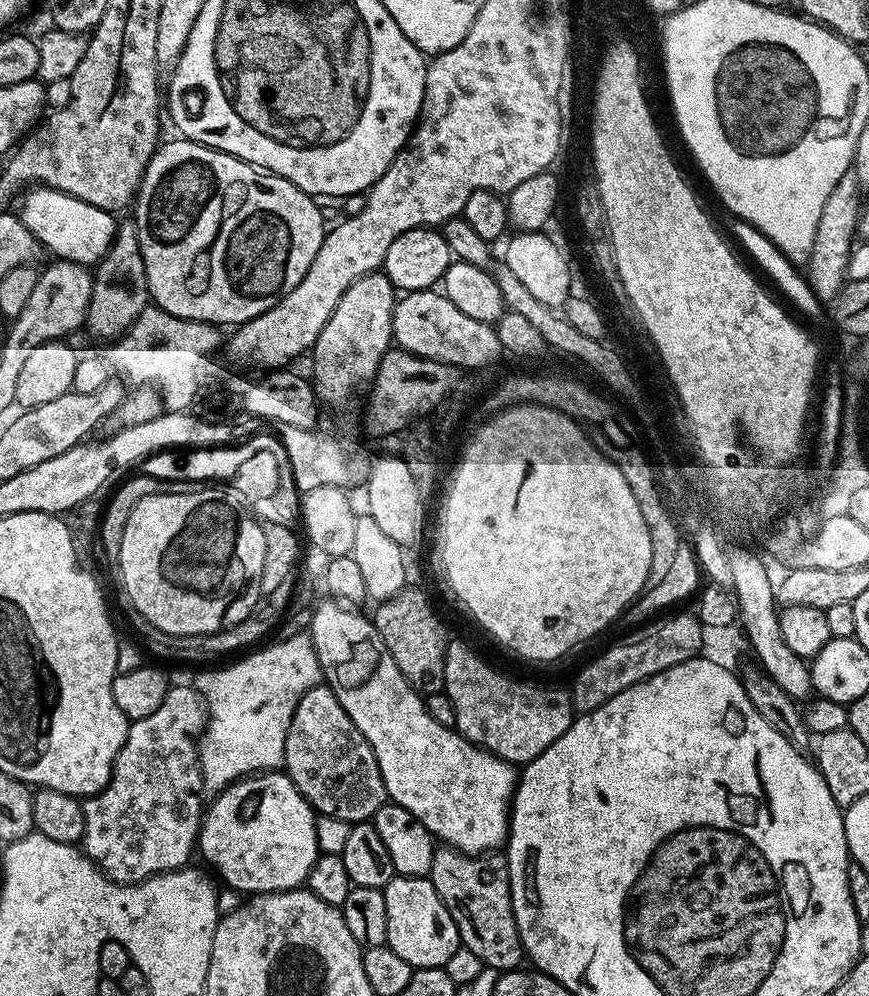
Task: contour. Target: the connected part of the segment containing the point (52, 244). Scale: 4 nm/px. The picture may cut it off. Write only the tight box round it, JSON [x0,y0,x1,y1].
[20,186,118,266]

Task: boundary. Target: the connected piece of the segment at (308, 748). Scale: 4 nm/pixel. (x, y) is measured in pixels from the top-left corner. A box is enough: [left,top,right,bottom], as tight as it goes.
[282,686,389,825]

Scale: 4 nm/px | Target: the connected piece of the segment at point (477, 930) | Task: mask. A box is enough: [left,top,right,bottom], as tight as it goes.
[430,846,525,970]

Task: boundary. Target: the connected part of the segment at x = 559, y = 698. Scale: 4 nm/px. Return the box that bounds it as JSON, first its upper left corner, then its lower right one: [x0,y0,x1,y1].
[444,638,572,764]

